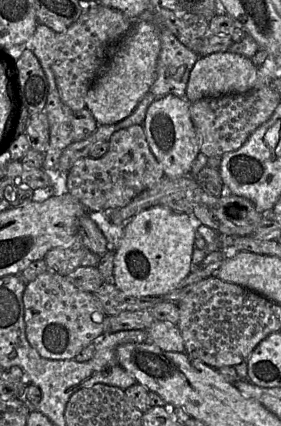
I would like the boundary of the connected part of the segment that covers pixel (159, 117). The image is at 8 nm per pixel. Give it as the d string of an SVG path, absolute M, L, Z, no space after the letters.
M171 94L156 98L148 107L143 122L150 150L161 164L165 176L169 178L188 175L200 153L197 132L190 115L190 105L186 98Z

